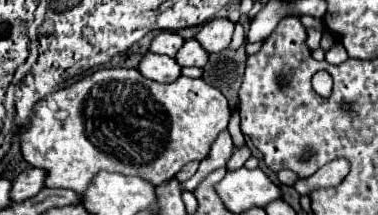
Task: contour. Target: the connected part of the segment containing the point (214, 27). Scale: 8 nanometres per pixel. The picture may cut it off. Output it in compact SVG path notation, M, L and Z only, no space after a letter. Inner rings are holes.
M219 16L209 20L195 38L201 42L201 46L207 52L223 52L231 44L233 30L235 30L235 24L229 18Z

